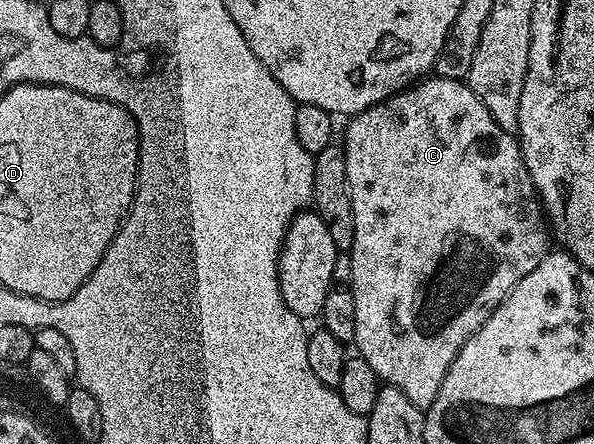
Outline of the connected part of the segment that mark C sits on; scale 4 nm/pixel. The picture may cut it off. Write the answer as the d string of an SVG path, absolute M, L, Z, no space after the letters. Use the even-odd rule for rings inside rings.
M436 75L430 76L428 79L422 79L410 85L409 88L401 90L400 93L394 93L392 97L380 101L370 109L363 110L362 113L352 114L348 121L349 126L345 129L343 148L347 159L347 187L351 195L351 211L355 215L355 243L347 251L351 259L351 279L348 288L352 289L355 295L355 335L352 344L357 345L356 352L363 359L367 359L368 365L375 370L375 375L381 382L399 387L399 391L403 391L403 395L407 395L407 399L411 399L411 403L415 403L415 407L419 407L424 411L431 407L431 403L435 403L435 399L439 395L439 387L443 383L455 355L459 355L463 343L467 343L467 339L471 339L471 335L475 335L475 331L479 331L479 327L483 327L483 323L487 323L487 319L493 314L500 301L509 294L511 287L515 287L515 283L519 283L519 279L523 279L523 275L531 275L531 271L535 271L535 267L539 267L541 260L550 253L551 229L547 224L546 214L543 212L541 198L538 197L536 189L533 188L533 180L525 166L525 160L521 154L520 140L503 127L499 127L499 123L495 123L495 119L491 119L491 111L487 111L487 107L483 107L479 95L475 95L475 91L471 91L471 87L465 81L456 81L455 79L447 79Z

